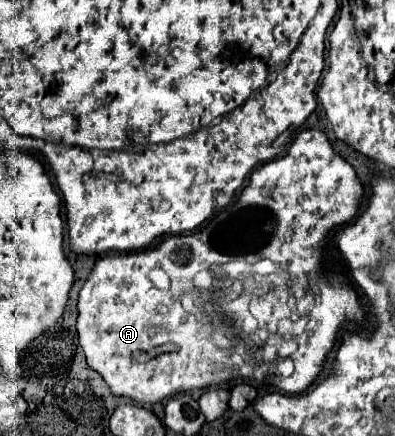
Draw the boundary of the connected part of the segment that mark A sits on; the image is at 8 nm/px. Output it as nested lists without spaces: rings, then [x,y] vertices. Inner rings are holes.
[[[303,130],[303,132],[301,132],[295,140],[293,140],[293,144],[291,144],[289,152],[287,152],[283,158],[271,160],[271,162],[263,164],[261,168],[257,168],[257,170],[251,174],[249,186],[241,192],[239,200],[235,200],[233,204],[229,204],[227,208],[223,208],[221,212],[217,212],[217,214],[215,214],[215,216],[213,216],[213,218],[205,224],[205,228],[203,228],[203,230],[197,230],[197,232],[191,232],[191,234],[167,236],[167,238],[163,238],[163,240],[159,242],[159,246],[155,246],[155,248],[147,248],[147,250],[143,250],[143,252],[129,252],[129,254],[111,254],[111,256],[101,258],[101,260],[95,264],[95,268],[93,268],[91,276],[87,278],[87,282],[83,284],[83,288],[81,288],[81,292],[79,292],[79,302],[77,302],[77,308],[79,308],[79,318],[77,318],[77,334],[79,334],[79,344],[81,344],[81,348],[83,348],[85,356],[87,356],[87,364],[103,376],[103,380],[109,384],[109,388],[111,388],[115,394],[119,394],[119,396],[129,396],[129,398],[133,398],[133,400],[137,400],[137,402],[143,402],[143,404],[153,404],[153,402],[159,402],[159,400],[163,400],[163,398],[167,398],[167,396],[173,396],[175,392],[187,392],[187,390],[195,390],[195,388],[209,388],[209,386],[213,386],[213,384],[223,384],[223,382],[235,380],[235,378],[237,378],[237,374],[239,374],[239,362],[241,362],[245,368],[249,366],[249,372],[255,372],[256,352],[250,350],[251,352],[249,354],[249,352],[247,352],[247,348],[239,348],[239,350],[237,350],[237,346],[233,346],[233,344],[231,344],[231,340],[225,340],[225,336],[211,336],[211,332],[213,332],[213,325],[210,322],[206,322],[204,325],[203,322],[199,320],[198,323],[195,323],[195,320],[187,320],[189,318],[189,314],[181,308],[179,298],[181,298],[185,292],[189,292],[189,290],[191,290],[195,274],[201,272],[202,270],[209,269],[209,267],[213,264],[231,262],[231,260],[235,260],[235,258],[243,258],[243,260],[247,260],[247,262],[257,262],[257,260],[261,260],[261,258],[267,258],[281,264],[281,266],[289,272],[289,276],[291,276],[291,283],[289,279],[286,277],[284,278],[279,274],[273,273],[269,275],[258,275],[256,273],[251,273],[247,274],[247,276],[251,275],[253,277],[247,277],[244,281],[245,283],[231,282],[231,285],[230,281],[227,281],[227,290],[229,288],[229,290],[231,289],[234,291],[234,287],[237,287],[235,284],[239,284],[239,290],[236,291],[236,294],[235,292],[233,294],[228,294],[227,300],[229,301],[224,300],[223,293],[221,295],[219,294],[218,297],[215,296],[213,301],[219,306],[220,300],[222,300],[222,302],[230,302],[241,297],[243,297],[243,301],[246,300],[246,302],[250,302],[248,334],[252,335],[255,333],[254,322],[256,322],[256,319],[259,321],[260,326],[266,326],[270,332],[270,337],[264,341],[264,344],[262,343],[261,348],[263,350],[263,354],[257,367],[262,374],[265,374],[265,380],[267,380],[269,384],[277,386],[279,390],[283,390],[283,392],[287,392],[287,394],[299,394],[299,392],[303,392],[305,388],[309,388],[309,384],[311,384],[311,382],[317,378],[317,374],[321,372],[323,360],[325,360],[327,352],[331,350],[331,346],[333,346],[333,342],[335,342],[337,332],[341,330],[341,326],[343,326],[347,320],[353,320],[353,322],[357,322],[357,324],[361,324],[361,322],[363,322],[363,308],[361,308],[361,304],[359,304],[359,298],[357,298],[355,290],[347,284],[347,278],[345,278],[345,276],[341,276],[339,272],[333,272],[333,276],[325,276],[325,274],[321,274],[321,252],[323,252],[323,244],[325,244],[325,240],[327,240],[327,234],[329,234],[333,228],[340,227],[340,225],[345,224],[345,222],[349,222],[349,220],[357,214],[357,210],[359,210],[359,202],[361,202],[361,196],[363,196],[363,184],[359,182],[359,178],[357,178],[357,174],[355,174],[353,166],[351,166],[351,164],[347,164],[347,162],[345,162],[339,154],[335,154],[335,152],[333,152],[333,148],[331,148],[331,144],[329,144],[327,136],[325,136],[321,130]],[[269,212],[273,212],[273,240],[269,240]],[[277,282],[278,287],[275,289],[270,288],[270,285],[275,285]],[[291,288],[293,288],[295,297],[297,298],[297,313],[293,313],[288,306],[289,296],[291,296]],[[299,313],[300,315],[307,315],[309,317],[307,328],[305,328],[306,323],[298,323],[302,322],[297,321],[299,319]],[[284,318],[289,318],[293,321],[282,320]],[[288,324],[300,324],[300,335],[299,329],[297,329],[297,333],[289,335],[286,327]],[[279,336],[291,336],[291,338],[295,338],[297,342],[301,338],[301,342],[297,345],[297,352],[293,352],[291,356],[280,356],[283,358],[289,357],[293,360],[293,362],[295,362],[295,372],[293,372],[289,378],[283,378],[283,376],[275,374],[275,366],[273,364],[275,360],[265,360],[265,356],[267,356],[267,352],[269,352],[269,346],[273,346],[273,344],[279,340]]]

